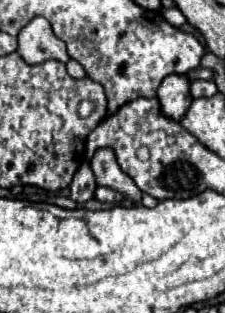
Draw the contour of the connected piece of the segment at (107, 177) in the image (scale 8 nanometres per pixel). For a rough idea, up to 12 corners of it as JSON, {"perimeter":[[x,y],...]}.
{"perimeter":[[112,148],[90,160],[98,186],[142,200],[140,188],[120,170]]}

